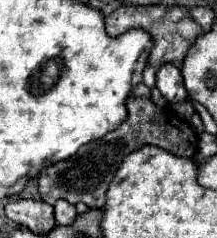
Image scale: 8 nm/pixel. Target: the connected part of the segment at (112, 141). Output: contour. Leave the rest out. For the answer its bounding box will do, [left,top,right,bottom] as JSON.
[37,95,197,209]

